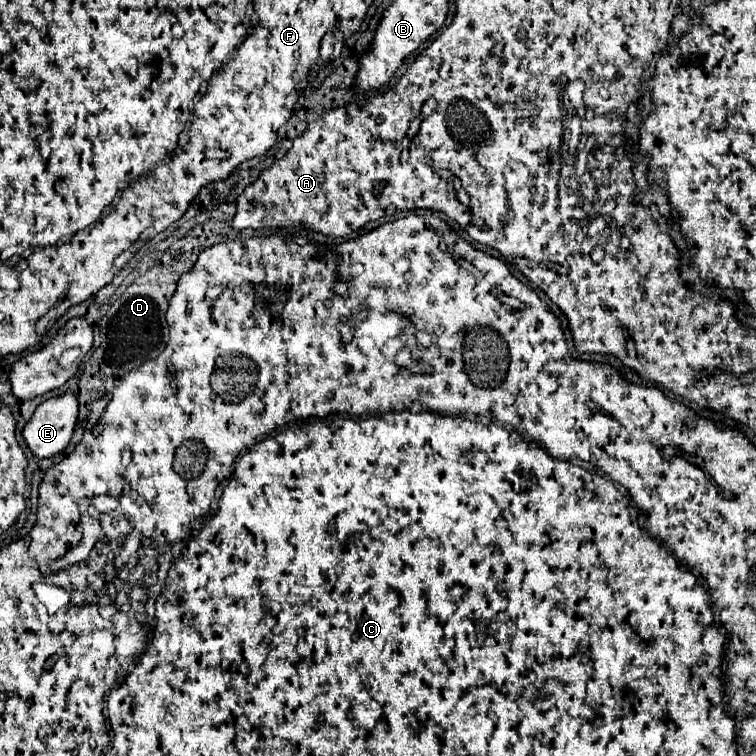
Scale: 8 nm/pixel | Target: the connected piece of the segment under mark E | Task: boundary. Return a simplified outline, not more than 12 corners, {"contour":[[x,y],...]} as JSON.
{"contour":[[69,392],[37,406],[23,428],[35,458],[67,448],[77,422]]}

